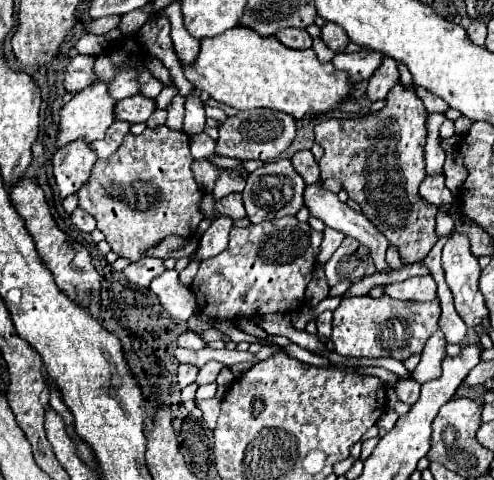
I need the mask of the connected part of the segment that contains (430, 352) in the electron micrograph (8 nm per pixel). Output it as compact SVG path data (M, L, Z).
M436 330L430 340L426 342L426 348L422 350L422 360L416 366L416 370L412 372L412 378L419 380L420 384L428 382L440 374L440 362L446 356L444 352L446 346L446 338L442 334L442 330Z

